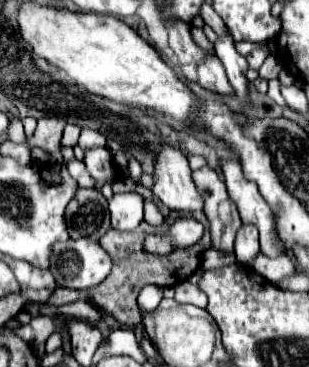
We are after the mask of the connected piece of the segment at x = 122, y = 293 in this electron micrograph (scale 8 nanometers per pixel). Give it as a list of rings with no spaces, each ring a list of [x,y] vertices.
[[[142,221],[138,225],[138,229],[134,231],[116,231],[116,229],[110,229],[102,239],[100,239],[100,245],[112,255],[112,261],[114,261],[114,269],[110,271],[110,275],[102,281],[102,285],[96,285],[92,287],[90,291],[70,291],[70,289],[64,289],[64,287],[58,287],[54,291],[54,295],[50,297],[50,305],[66,305],[66,303],[72,303],[76,299],[90,299],[92,303],[96,303],[104,313],[116,317],[122,325],[138,325],[140,323],[140,311],[138,311],[138,293],[142,291],[142,287],[154,283],[158,287],[176,287],[178,283],[184,283],[186,279],[190,279],[190,275],[200,267],[202,263],[202,253],[206,249],[210,249],[212,241],[210,241],[210,233],[208,233],[208,225],[206,225],[206,233],[202,237],[202,241],[198,241],[196,245],[188,247],[188,249],[178,249],[166,257],[158,257],[158,255],[148,255],[142,251],[142,241],[146,239],[148,233],[152,233],[154,227],[148,225],[146,221]]]

